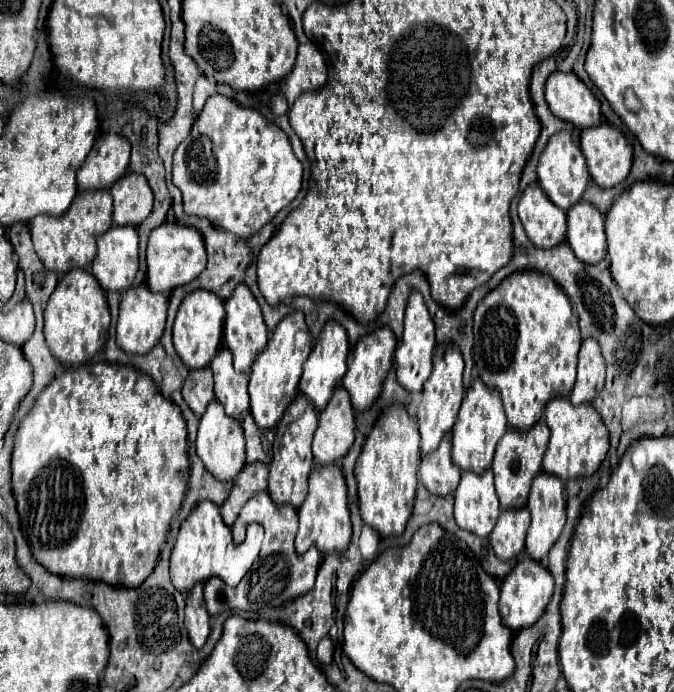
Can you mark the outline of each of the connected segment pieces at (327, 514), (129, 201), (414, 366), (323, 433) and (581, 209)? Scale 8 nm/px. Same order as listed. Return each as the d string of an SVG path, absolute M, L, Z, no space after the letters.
M339 465L335 467L315 467L309 475L309 493L299 507L299 531L295 547L305 553L311 545L317 545L321 553L343 551L351 539L351 519L347 509L347 485Z
M127 171L109 189L113 195L113 225L137 227L153 207L153 191L143 175Z
M411 291L407 299L407 311L405 311L405 331L403 339L395 351L395 367L397 367L397 381L407 391L421 391L423 383L431 375L431 357L435 347L435 325L427 313L427 307L423 303L423 297L419 291Z
M339 385L327 407L319 415L319 427L313 437L315 463L327 465L339 461L355 439L355 409L347 391Z
M579 201L567 211L567 241L583 263L599 263L605 257L605 215L591 203Z

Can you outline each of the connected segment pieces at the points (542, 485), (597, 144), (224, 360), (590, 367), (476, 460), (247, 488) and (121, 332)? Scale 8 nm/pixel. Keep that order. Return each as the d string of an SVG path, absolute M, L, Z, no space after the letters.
M541 471L533 479L527 508L533 521L527 531L525 551L531 559L539 561L559 539L565 525L565 497L561 479L555 479L555 475L543 475Z
M601 123L581 131L581 151L599 187L615 187L629 175L633 149L617 127Z
M221 349L213 361L211 369L215 375L215 397L223 403L225 413L233 419L239 419L249 409L249 395L247 395L247 373L237 373L233 369L233 355L229 349Z
M583 339L577 365L577 383L571 391L571 403L593 401L605 383L605 361L597 339Z
M475 377L465 393L457 423L453 425L453 461L463 471L475 471L475 473L487 471L493 463L495 447L499 439L505 435L505 431L507 431L507 419L503 413L499 393L491 391L491 387L483 385L483 381Z
M255 461L255 463L247 463L241 473L237 475L231 495L225 499L225 503L221 505L221 515L223 521L231 527L239 515L239 511L243 509L243 505L247 503L247 499L257 493L267 489L267 477L269 477L269 465Z
M145 283L139 287L131 287L121 295L119 303L119 321L117 321L117 345L125 353L147 353L153 349L165 329L167 319L167 295L153 293Z

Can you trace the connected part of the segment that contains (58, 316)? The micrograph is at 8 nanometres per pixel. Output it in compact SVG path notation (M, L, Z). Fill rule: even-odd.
M85 269L69 271L59 279L55 295L51 295L45 309L45 341L63 365L81 365L89 363L97 351L107 341L107 329L111 323L105 291L99 287L99 281Z

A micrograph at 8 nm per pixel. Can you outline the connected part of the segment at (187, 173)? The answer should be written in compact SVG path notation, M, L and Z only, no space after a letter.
M213 95L199 113L191 135L173 155L173 183L183 193L183 209L189 215L211 219L213 225L247 239L269 223L285 205L289 205L301 189L301 163L297 161L287 135L261 113L237 105L233 99Z

